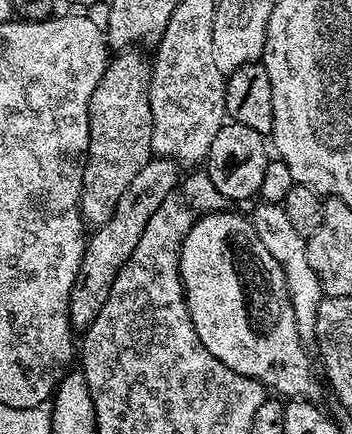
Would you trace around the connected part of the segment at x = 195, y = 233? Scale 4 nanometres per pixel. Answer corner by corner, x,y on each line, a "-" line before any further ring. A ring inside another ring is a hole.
229,212
206,213
191,227
181,244
181,286
185,288
185,302
195,335
199,335
199,343
203,343
203,347
223,363
223,367
231,367
231,371
255,379
266,390
273,392
274,389
277,392
274,394
282,398
313,399
321,385
309,358
310,350
299,339
295,307
291,307
281,264
270,255
267,247
263,247
259,235
253,233
252,220

